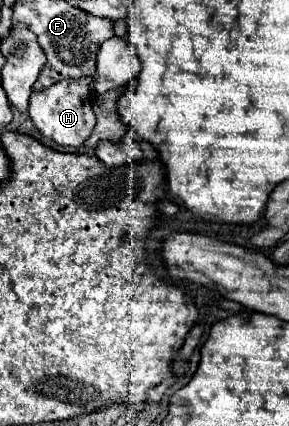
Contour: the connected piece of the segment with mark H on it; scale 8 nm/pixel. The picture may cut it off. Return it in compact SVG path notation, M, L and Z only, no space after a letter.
M92 79L60 81L40 93L32 93L28 113L30 113L34 127L48 141L54 141L56 145L64 145L64 147L80 147L88 139L88 135L92 133L96 125L92 101L90 101L90 83Z

